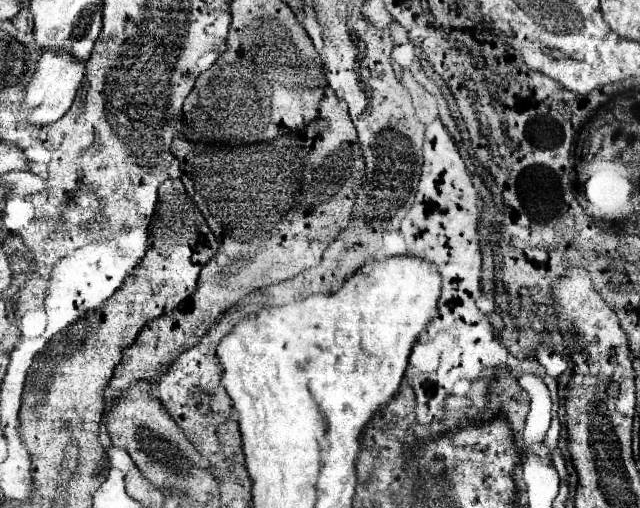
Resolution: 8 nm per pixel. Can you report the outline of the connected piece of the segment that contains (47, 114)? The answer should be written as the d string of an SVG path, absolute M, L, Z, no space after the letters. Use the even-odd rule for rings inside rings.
M44 52L26 86L26 92L20 104L20 118L32 126L46 126L60 120L72 106L82 76L84 76L84 64L76 62L74 58L68 58L66 54Z

